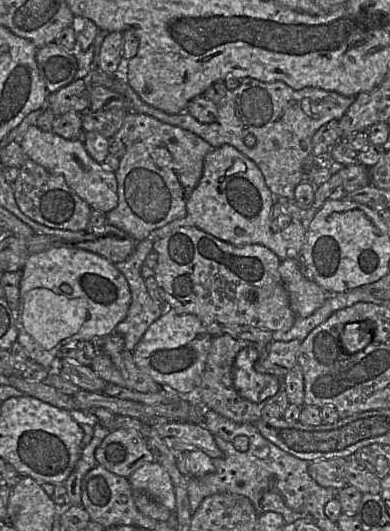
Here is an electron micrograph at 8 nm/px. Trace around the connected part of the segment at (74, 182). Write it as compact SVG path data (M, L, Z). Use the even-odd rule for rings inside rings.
M30 126L19 139L19 144L28 158L43 166L48 171L64 177L67 185L92 209L108 213L118 204L118 188L115 172L96 162L86 151L81 139L68 140L51 132L45 132L37 126Z

